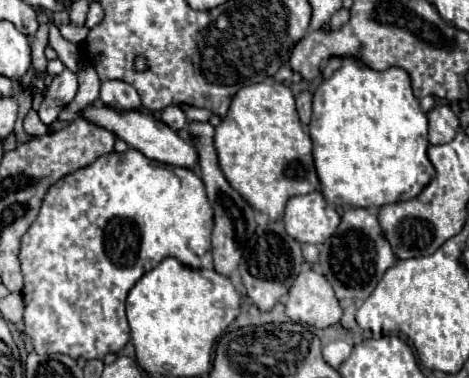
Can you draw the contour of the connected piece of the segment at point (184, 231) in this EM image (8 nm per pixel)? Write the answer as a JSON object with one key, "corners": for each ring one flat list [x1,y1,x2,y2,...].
{"corners":[[128,149,126,153,118,155,118,153,108,153,108,155,100,155,96,161,92,161,86,167,80,167,72,173,68,173,66,177,62,177,58,183,54,183,48,191,46,197,42,201,42,209,36,217,36,221,30,225,30,229,24,233,22,243,20,243,20,265,22,265,22,275,24,275,24,289,22,289,22,299,24,299,24,327,26,327,26,335,32,339,34,351,38,355,44,353,64,353,70,355,72,359,104,359,106,353,118,353,120,349,124,349,124,345,130,339,130,327,126,321,126,313,124,313,124,303,126,303,126,295,128,291,134,287,134,283,150,269,154,269,162,259,166,257,176,257,178,261,182,261,184,265,192,267,192,269,204,269,204,267,212,267,212,243,210,243,210,235,212,235,212,227,214,227,214,215,210,209,210,203,206,199,206,191,202,185,202,179,188,167,176,167,176,165,160,165,156,161,146,159,144,155,140,155,136,149]]}

